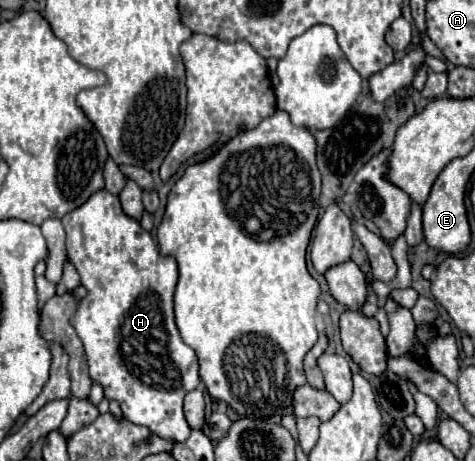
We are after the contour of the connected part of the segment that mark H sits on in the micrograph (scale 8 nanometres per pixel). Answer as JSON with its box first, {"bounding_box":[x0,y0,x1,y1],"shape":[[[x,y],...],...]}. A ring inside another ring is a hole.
{"bounding_box":[61,188,201,442],"shape":[[[105,188],[89,196],[89,200],[81,204],[81,208],[65,214],[61,222],[67,232],[67,254],[81,274],[81,286],[89,290],[89,294],[81,300],[71,324],[83,340],[91,378],[103,386],[109,400],[117,400],[121,404],[121,412],[129,422],[147,426],[149,430],[173,442],[185,442],[191,428],[183,416],[183,398],[189,390],[201,384],[201,376],[195,350],[181,340],[175,326],[175,258],[163,256],[151,234],[141,228],[139,220],[127,216],[121,208],[119,198]]]}

